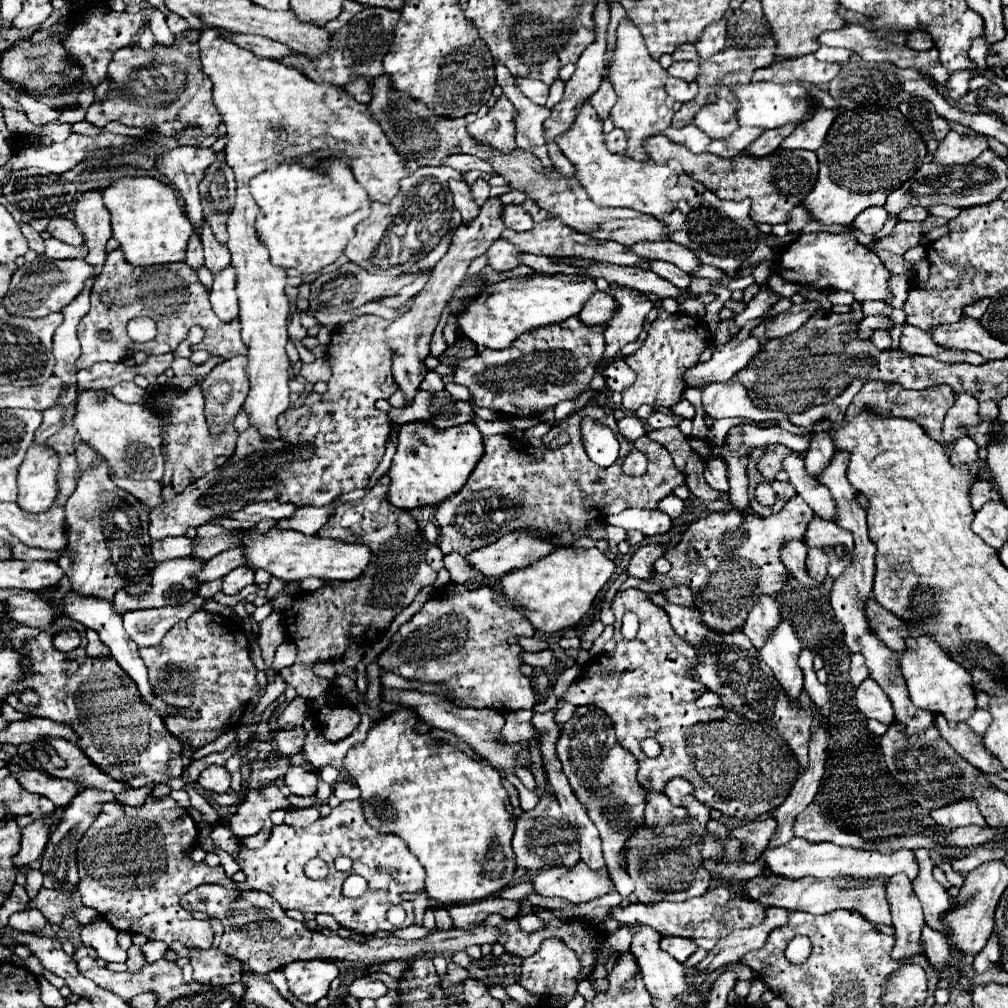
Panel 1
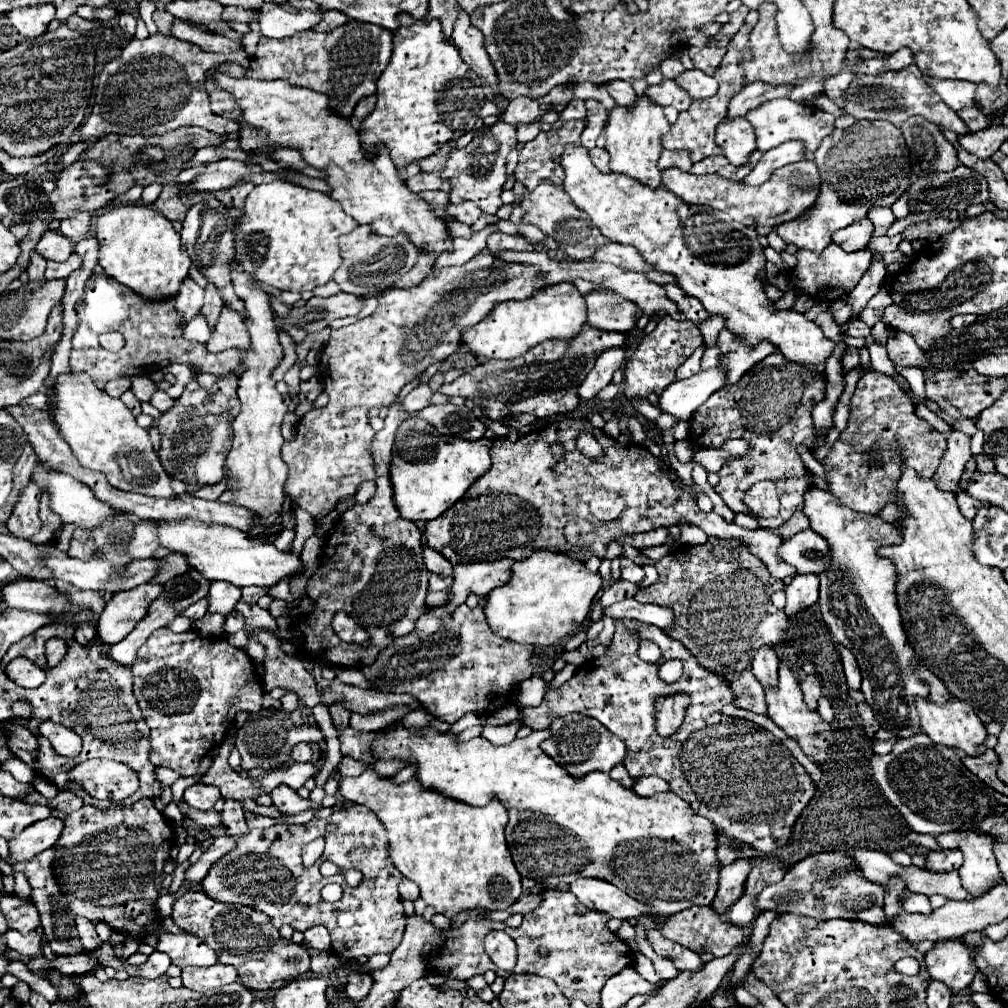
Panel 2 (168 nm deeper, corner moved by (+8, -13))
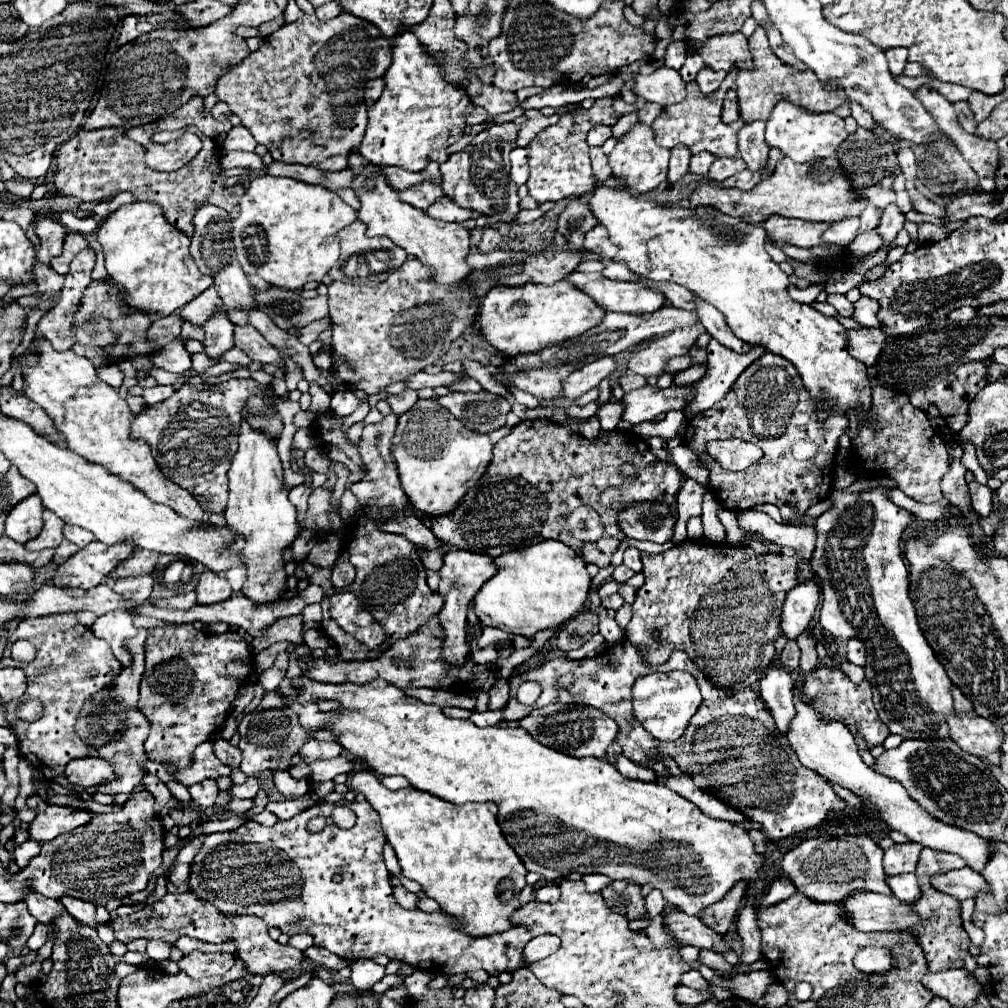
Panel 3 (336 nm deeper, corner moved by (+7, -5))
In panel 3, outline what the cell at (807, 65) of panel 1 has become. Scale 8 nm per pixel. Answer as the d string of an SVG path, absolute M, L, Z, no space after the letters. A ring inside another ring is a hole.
M728 90L726 100L724 100L724 110L722 110L722 122L724 124L740 124L740 112L738 112L738 100L736 100L736 90Z

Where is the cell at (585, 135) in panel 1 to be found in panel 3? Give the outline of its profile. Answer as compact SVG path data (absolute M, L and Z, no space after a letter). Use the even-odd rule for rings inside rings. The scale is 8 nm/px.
M610 176L610 182L606 184L596 182L592 194L588 196L588 206L592 214L606 226L610 240L620 248L614 260L626 262L632 272L642 274L650 280L676 282L692 290L702 300L710 302L714 308L718 308L724 314L726 324L740 340L748 344L762 344L770 352L776 352L786 360L790 360L798 368L800 378L814 400L834 402L826 406L838 406L840 412L846 412L848 408L864 408L864 410L870 408L872 398L870 398L868 372L860 360L854 360L850 356L846 348L844 326L834 318L826 318L810 304L798 304L788 296L786 292L788 276L764 250L766 230L762 224L748 224L736 220L734 216L726 216L716 208L692 210L682 206L658 204L644 196L634 196L626 188L626 184L622 184L622 180L618 180L616 176Z

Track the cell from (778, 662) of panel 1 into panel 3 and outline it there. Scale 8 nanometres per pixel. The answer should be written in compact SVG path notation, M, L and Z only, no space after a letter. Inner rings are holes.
M794 690L794 706L796 706L796 716L794 716L794 720L790 720L786 738L806 768L810 768L810 770L822 774L826 780L836 782L836 784L852 790L854 794L862 796L872 808L882 812L884 822L892 830L906 834L912 842L918 842L932 850L958 854L976 872L980 872L984 868L984 864L990 856L990 844L984 838L976 836L974 832L966 832L962 828L942 824L940 820L932 818L928 812L922 812L922 808L906 794L902 784L898 784L898 782L874 772L870 766L866 766L858 754L858 746L856 746L852 734L848 732L848 728L842 722L834 722L834 720L826 722L810 706L810 702L802 700L800 690Z

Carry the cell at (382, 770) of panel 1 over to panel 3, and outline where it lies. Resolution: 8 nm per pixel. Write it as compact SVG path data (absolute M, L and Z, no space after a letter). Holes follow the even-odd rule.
M360 770L350 776L350 788L366 796L370 806L380 814L380 824L386 834L388 844L394 848L396 858L402 866L402 874L410 880L422 884L428 898L434 898L442 912L458 916L464 922L464 932L470 936L488 936L510 928L510 914L518 910L518 894L526 886L526 868L516 852L510 848L502 830L498 826L498 806L494 802L468 802L450 804L442 798L430 796L428 792L416 790L412 786L402 790L388 790L372 772Z

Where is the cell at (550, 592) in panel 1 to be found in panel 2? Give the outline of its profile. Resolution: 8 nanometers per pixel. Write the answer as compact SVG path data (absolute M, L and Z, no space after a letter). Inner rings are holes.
M537 550L533 552L529 558L513 562L511 566L511 578L507 584L491 590L485 596L485 618L487 624L491 626L491 630L497 636L503 636L507 640L519 642L519 644L533 644L533 646L551 646L553 642L577 632L583 624L583 620L587 618L593 598L597 596L599 588L601 588L603 580L599 574L591 574L583 562L569 558L565 554L559 552L551 552L551 550Z

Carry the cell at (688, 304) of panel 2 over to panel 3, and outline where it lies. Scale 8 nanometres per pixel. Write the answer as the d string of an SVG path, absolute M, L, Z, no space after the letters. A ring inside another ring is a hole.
M698 300L698 304L694 306L694 312L698 312L698 318L700 318L702 326L706 328L706 332L708 332L712 338L716 338L722 346L726 346L726 348L730 348L730 350L734 350L734 352L748 352L748 350L750 350L750 344L738 340L738 338L732 334L732 330L728 328L722 312L718 312L714 306Z

